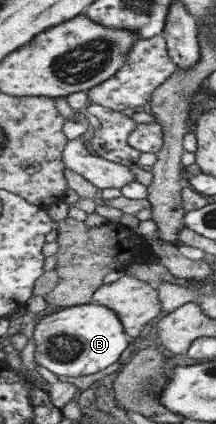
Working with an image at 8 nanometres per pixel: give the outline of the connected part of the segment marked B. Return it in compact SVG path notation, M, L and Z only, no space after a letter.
M99 303L70 306L45 316L35 326L35 362L56 375L89 376L115 364L129 349L132 337L125 332L119 313Z

